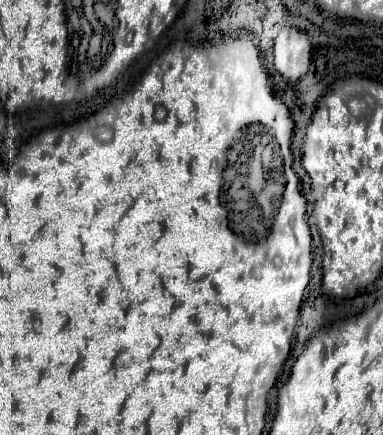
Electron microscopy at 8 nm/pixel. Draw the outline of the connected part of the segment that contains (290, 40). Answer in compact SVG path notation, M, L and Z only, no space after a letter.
M283 28L275 38L275 68L285 80L297 82L309 68L311 62L311 42L307 32L299 28Z

